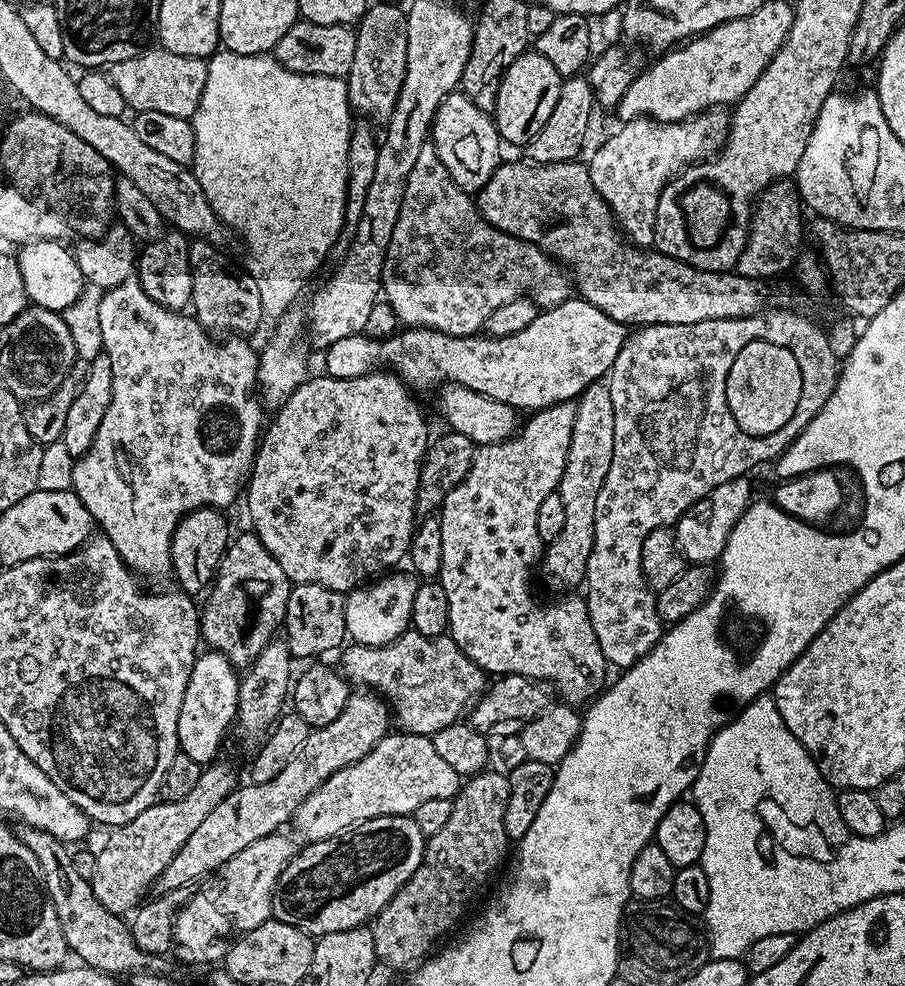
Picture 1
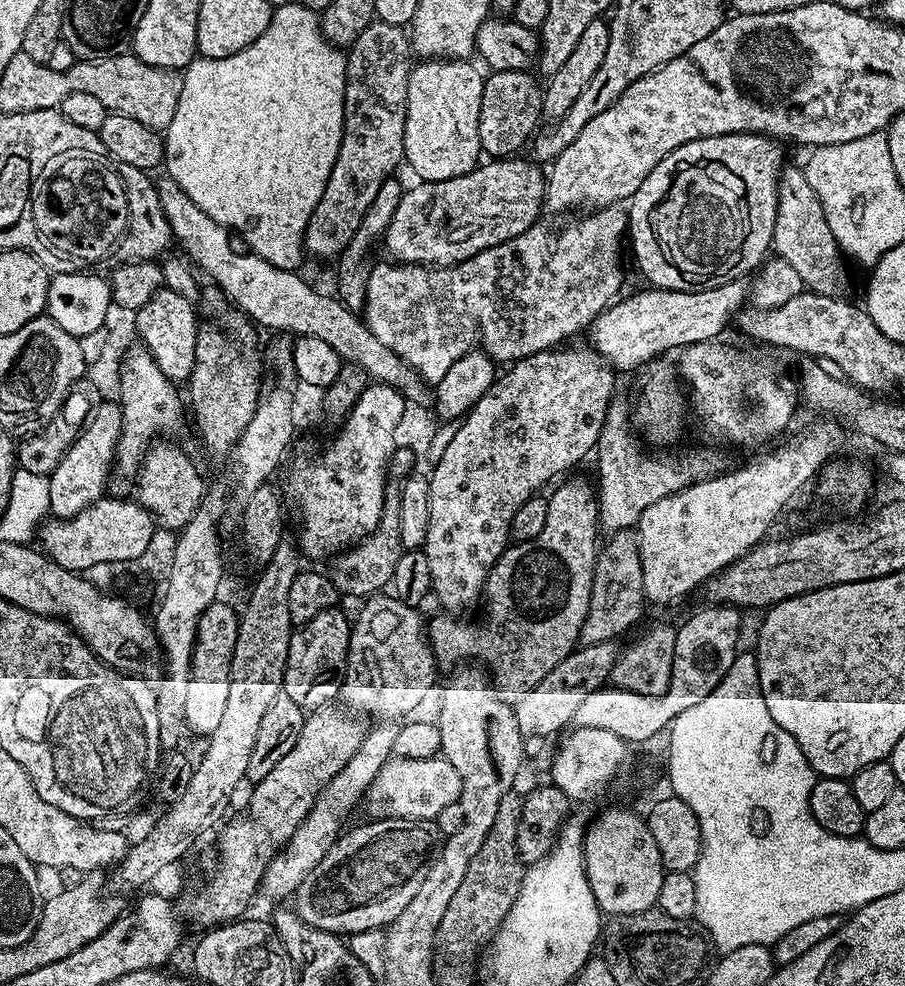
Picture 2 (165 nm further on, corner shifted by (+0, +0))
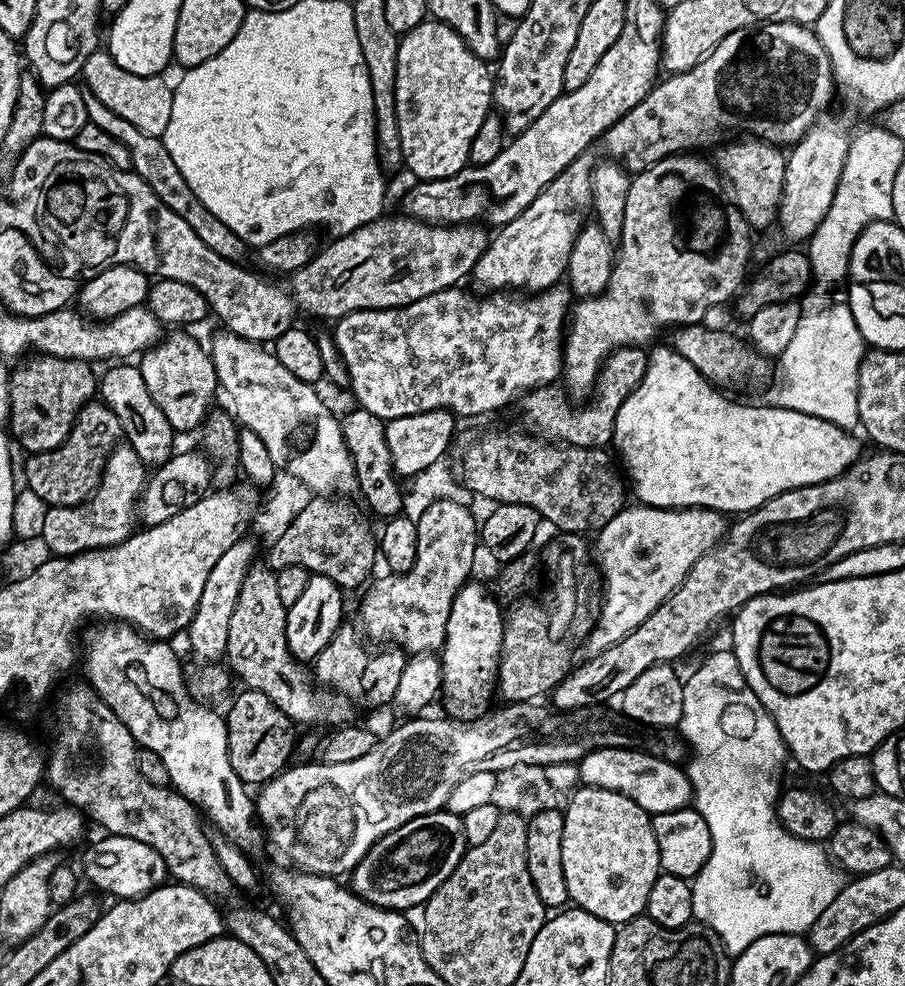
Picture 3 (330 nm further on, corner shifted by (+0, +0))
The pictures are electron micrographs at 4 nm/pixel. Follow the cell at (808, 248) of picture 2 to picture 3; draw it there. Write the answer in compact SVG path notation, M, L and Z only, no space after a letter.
M755 138L732 140L714 159L714 167L726 181L731 203L746 218L753 230L773 227L774 217L780 211L780 189L786 178L786 156L777 145Z

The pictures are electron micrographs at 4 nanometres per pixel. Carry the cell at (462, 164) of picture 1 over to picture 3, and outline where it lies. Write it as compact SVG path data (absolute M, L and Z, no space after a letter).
M427 19L422 21L414 30L403 33L399 37L398 56L397 56L397 81L394 82L394 94L396 95L398 138L401 139L401 154L403 156L403 167L409 168L416 175L417 181L441 180L450 178L458 174L462 169L469 167L470 161L470 142L474 142L474 134L478 134L478 126L482 126L484 119L490 114L490 109L494 104L494 76L490 71L489 65L485 61L479 60L466 46L464 39L455 32L448 24L443 24L441 20Z

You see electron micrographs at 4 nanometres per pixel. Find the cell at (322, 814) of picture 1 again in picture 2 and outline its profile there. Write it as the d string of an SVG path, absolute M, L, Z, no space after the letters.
M398 757L388 760L386 766L382 766L378 778L372 783L370 796L380 803L381 817L435 821L436 816L446 810L446 806L459 801L461 790L462 778L458 778L458 770L454 770L448 760Z

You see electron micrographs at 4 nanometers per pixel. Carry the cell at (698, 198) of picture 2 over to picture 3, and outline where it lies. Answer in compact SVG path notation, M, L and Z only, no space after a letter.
M677 154L674 156L665 156L656 164L651 164L649 168L645 168L643 172L637 172L631 177L629 193L626 199L625 217L623 219L622 234L618 243L618 251L614 256L612 265L612 273L608 285L604 287L603 292L597 296L589 296L580 298L575 301L574 307L570 312L570 319L566 324L566 335L562 340L564 349L564 358L562 361L562 380L568 383L567 391L573 397L587 397L589 393L596 387L596 377L600 375L600 367L604 365L608 355L618 348L626 348L629 346L648 346L656 339L659 334L660 327L663 324L672 324L671 326L679 326L681 324L699 324L705 319L711 308L716 308L719 304L724 304L733 299L741 291L742 285L745 283L746 275L744 271L748 268L748 255L752 252L752 236L753 229L748 227L746 218L731 203L726 202L726 188L722 183L722 177L711 163L708 164L702 157L696 156L700 154Z

